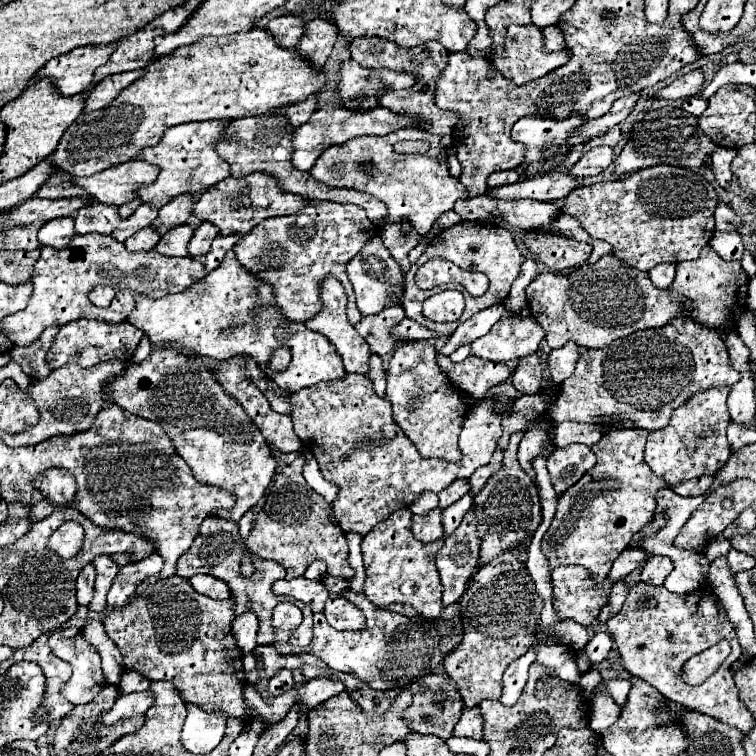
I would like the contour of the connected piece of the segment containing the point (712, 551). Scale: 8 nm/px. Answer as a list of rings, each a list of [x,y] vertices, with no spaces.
[[[719,534],[717,540],[709,544],[709,548],[707,548],[707,558],[709,558],[709,560],[715,560],[715,558],[719,558],[719,556],[725,556],[729,550],[731,550],[731,544],[723,538],[723,534]]]

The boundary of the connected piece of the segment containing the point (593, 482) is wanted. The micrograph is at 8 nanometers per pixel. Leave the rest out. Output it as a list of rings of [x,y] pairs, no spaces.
[[[625,428],[611,430],[591,446],[597,464],[583,474],[567,492],[557,498],[555,518],[541,540],[541,552],[547,556],[549,570],[563,564],[581,564],[591,572],[593,582],[603,582],[607,572],[631,536],[647,524],[655,514],[655,492],[665,488],[643,458],[647,430]]]

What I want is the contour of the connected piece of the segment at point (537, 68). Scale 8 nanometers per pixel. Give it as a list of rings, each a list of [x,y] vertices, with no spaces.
[[[511,26],[507,30],[507,44],[505,44],[505,56],[495,60],[495,68],[513,84],[527,84],[535,78],[541,78],[549,74],[551,70],[563,66],[569,60],[567,50],[557,50],[557,52],[547,52],[543,44],[543,30],[537,26]]]

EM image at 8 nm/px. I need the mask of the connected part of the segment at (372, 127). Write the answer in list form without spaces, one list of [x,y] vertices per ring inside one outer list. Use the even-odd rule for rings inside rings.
[[[325,104],[321,108],[317,108],[311,118],[299,126],[293,134],[293,156],[291,156],[291,162],[295,164],[295,168],[299,170],[311,170],[311,164],[315,164],[315,160],[319,158],[319,154],[323,150],[327,150],[329,146],[333,144],[343,144],[345,140],[351,140],[351,138],[357,138],[357,136],[365,136],[365,134],[373,134],[373,136],[383,136],[383,134],[389,134],[401,126],[419,126],[417,120],[411,120],[403,114],[395,114],[387,108],[371,108],[371,110],[349,110],[345,108],[343,104]]]

